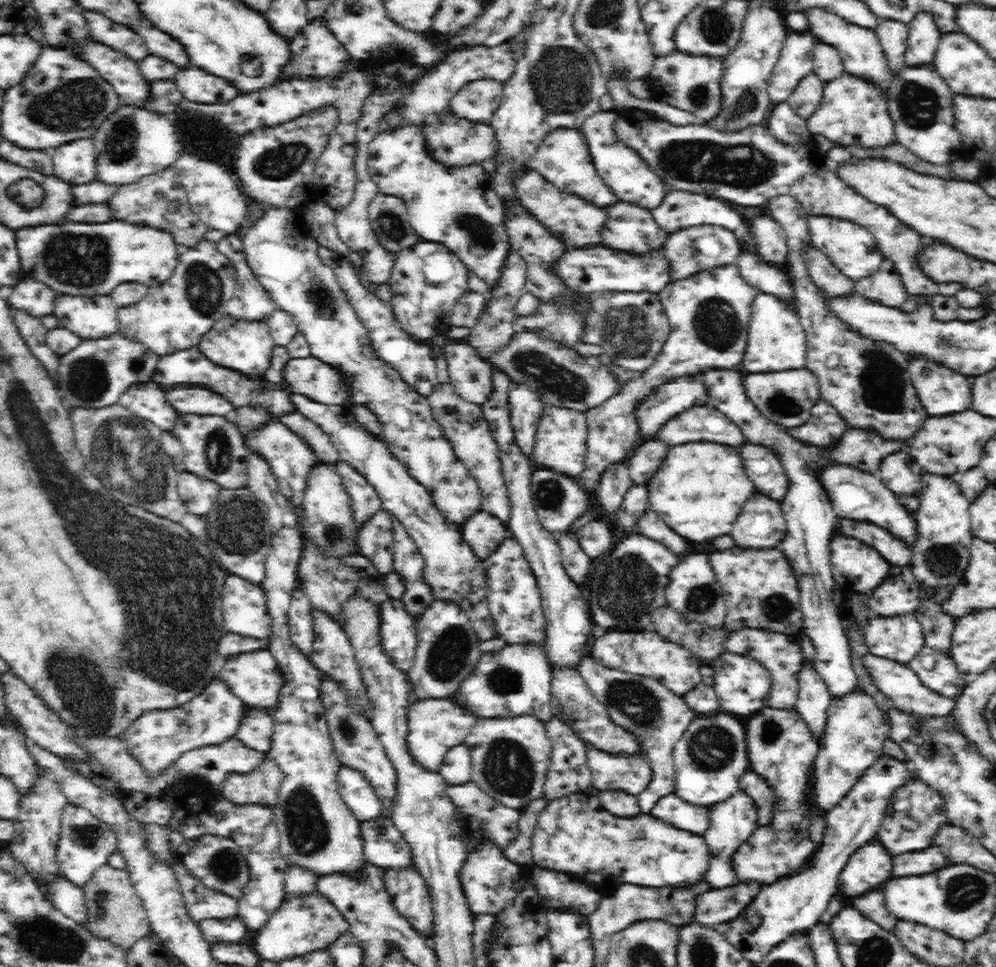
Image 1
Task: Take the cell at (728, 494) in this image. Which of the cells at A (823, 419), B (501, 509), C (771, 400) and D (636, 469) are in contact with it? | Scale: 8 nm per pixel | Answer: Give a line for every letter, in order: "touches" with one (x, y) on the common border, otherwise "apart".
A: apart
B: apart
C: apart
D: touches (659, 466)

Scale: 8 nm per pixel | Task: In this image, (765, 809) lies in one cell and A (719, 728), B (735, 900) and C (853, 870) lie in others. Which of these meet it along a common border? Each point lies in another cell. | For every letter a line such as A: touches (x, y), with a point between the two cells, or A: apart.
A: touches (739, 778)
B: apart
C: apart

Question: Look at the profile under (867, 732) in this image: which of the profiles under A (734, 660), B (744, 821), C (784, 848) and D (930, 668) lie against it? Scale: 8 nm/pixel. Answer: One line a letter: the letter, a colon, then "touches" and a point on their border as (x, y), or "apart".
A: apart
B: apart
C: touches (814, 760)
D: apart

